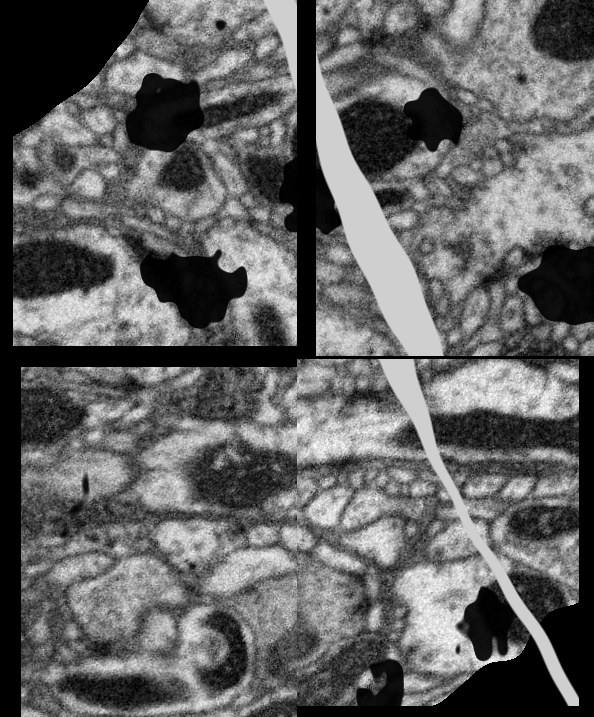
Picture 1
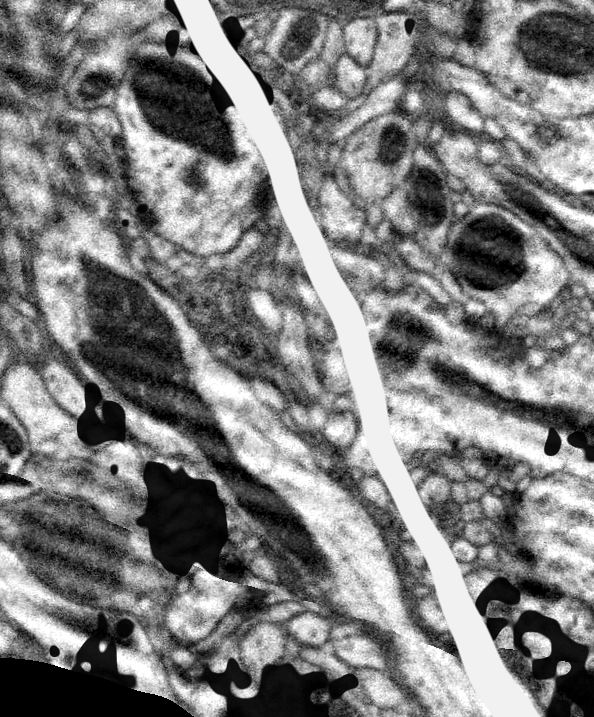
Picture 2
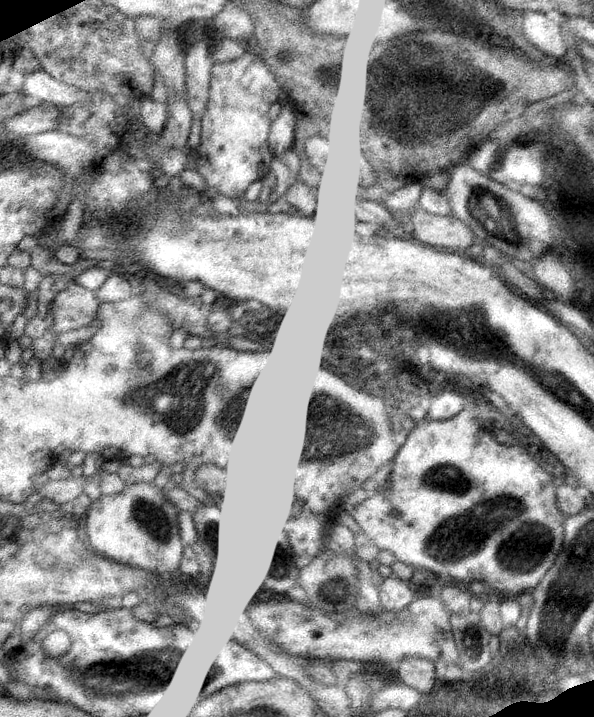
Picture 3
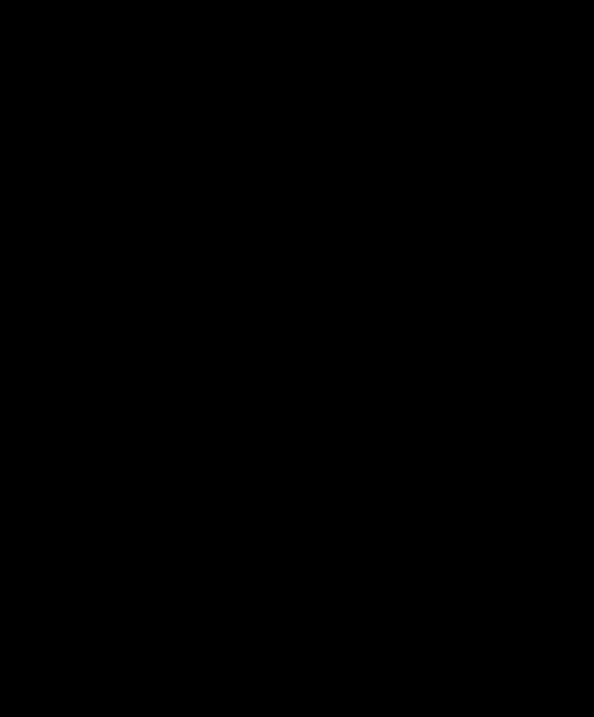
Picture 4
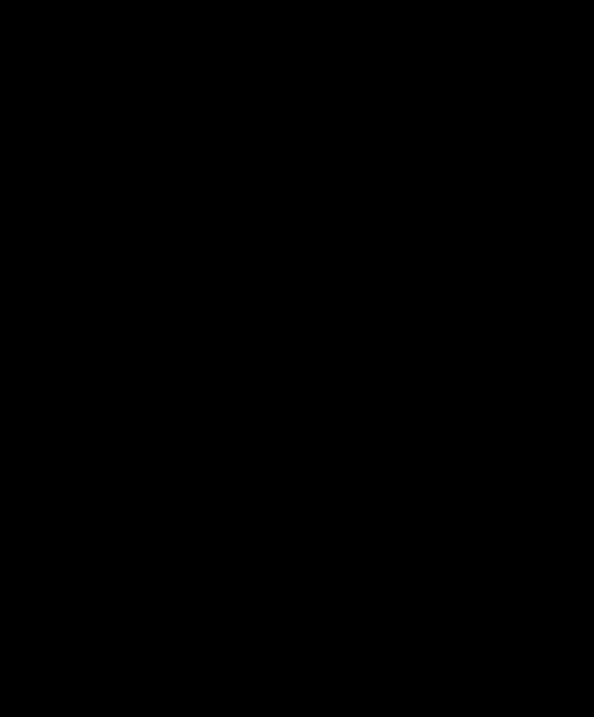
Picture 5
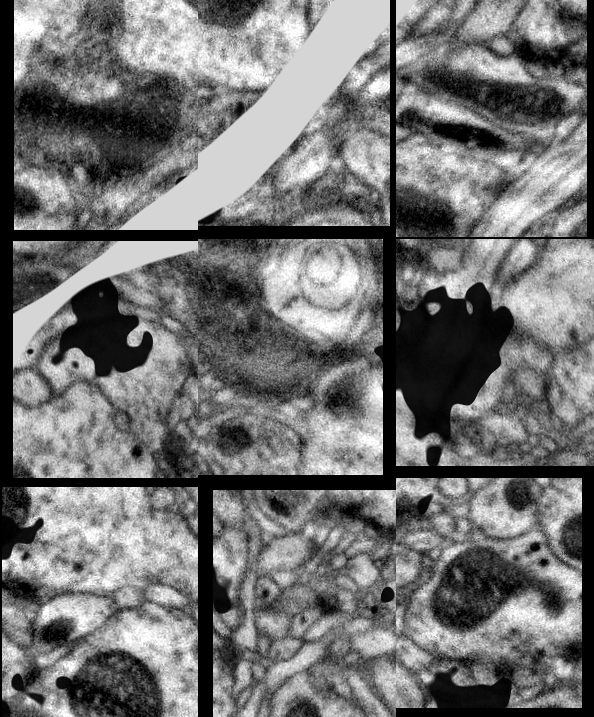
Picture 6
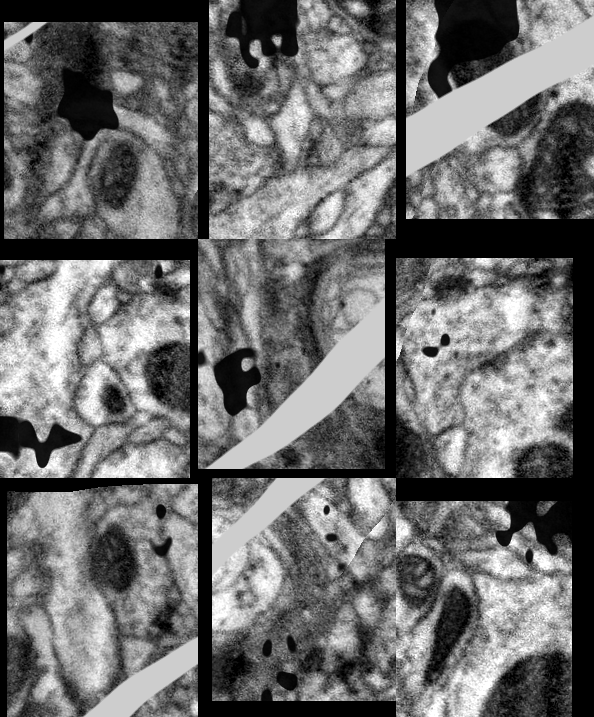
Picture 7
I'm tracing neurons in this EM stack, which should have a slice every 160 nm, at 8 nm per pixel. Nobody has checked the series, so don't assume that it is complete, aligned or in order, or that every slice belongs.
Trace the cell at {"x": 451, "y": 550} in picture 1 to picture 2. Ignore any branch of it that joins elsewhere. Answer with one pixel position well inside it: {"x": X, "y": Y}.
{"x": 264, "y": 646}

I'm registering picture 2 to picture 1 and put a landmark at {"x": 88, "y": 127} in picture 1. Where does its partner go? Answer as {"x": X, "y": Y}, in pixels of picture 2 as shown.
{"x": 353, "y": 48}

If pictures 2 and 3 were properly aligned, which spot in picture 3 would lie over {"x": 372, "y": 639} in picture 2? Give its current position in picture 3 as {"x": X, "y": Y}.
{"x": 93, "y": 155}

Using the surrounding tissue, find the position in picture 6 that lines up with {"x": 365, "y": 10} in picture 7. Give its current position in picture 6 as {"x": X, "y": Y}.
{"x": 451, "y": 581}

